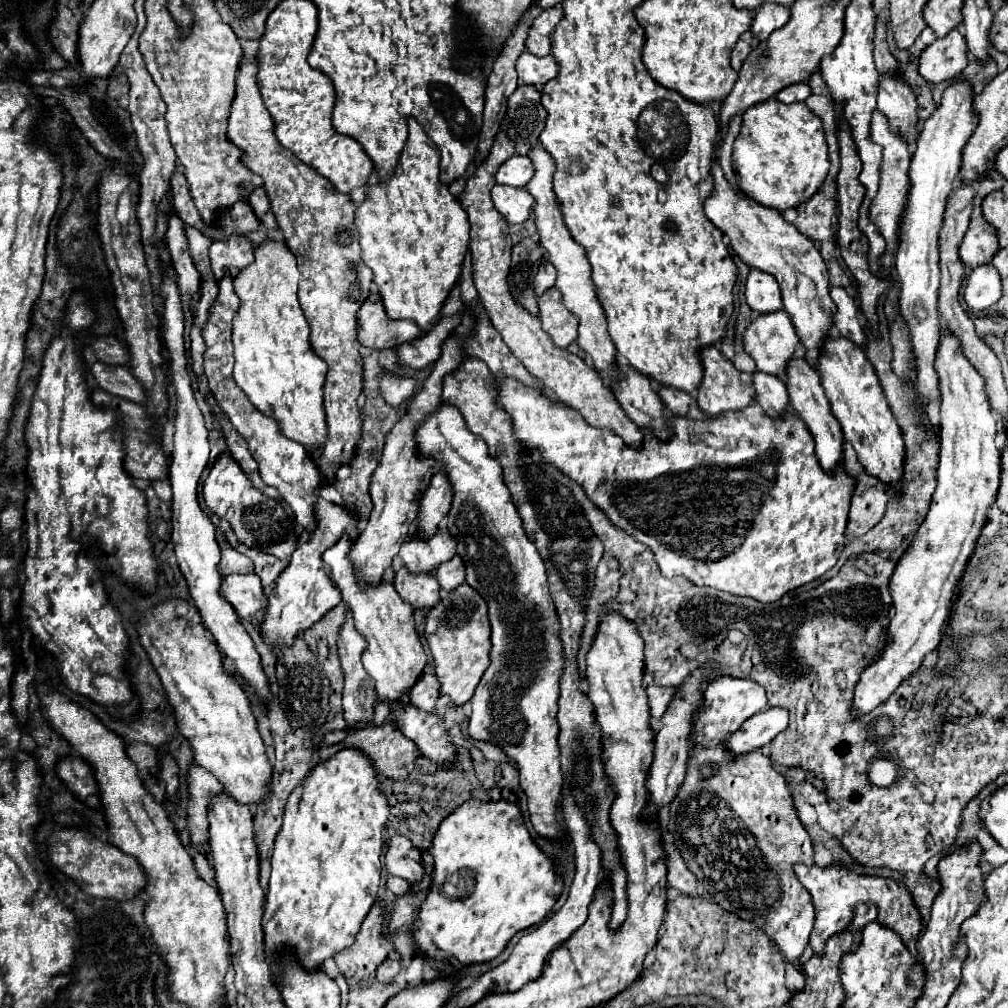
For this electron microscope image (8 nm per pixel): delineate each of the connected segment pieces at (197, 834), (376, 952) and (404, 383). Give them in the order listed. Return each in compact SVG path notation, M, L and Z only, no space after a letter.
M191 764L187 770L187 832L191 834L191 842L199 848L199 852L207 854L207 840L209 840L209 804L211 796L219 796L225 792L223 784L205 768L199 764Z
M375 902L355 936L355 944L335 954L333 960L347 978L347 984L355 984L355 980L375 980L377 966L393 950L387 936L383 936L383 916L383 902Z
M383 374L379 386L381 386L383 398L391 406L401 406L401 402L405 402L415 392L415 382L411 378L397 378L393 374Z

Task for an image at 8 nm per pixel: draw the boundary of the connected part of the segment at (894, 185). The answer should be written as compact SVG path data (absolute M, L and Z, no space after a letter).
M877 110L873 112L871 138L875 138L875 142L883 146L883 164L881 164L879 192L875 196L875 204L869 208L869 216L871 216L871 222L879 228L879 232L887 240L887 252L881 258L881 262L883 262L885 272L889 272L891 270L891 262L893 262L893 254L895 254L895 248L897 248L899 208L903 208L903 192L907 192L907 168L909 168L911 156L909 156L909 146L903 144L903 140L895 140L895 136L891 136L891 130L887 128L887 120L883 120L883 116L879 116Z

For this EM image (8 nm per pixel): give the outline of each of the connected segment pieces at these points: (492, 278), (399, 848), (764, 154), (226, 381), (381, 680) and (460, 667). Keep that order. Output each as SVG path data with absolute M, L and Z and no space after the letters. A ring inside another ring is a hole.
M503 120L489 156L469 174L465 190L459 196L459 202L461 202L463 210L467 212L469 224L471 224L469 250L471 250L471 262L473 262L473 282L479 292L479 300L485 306L495 330L501 334L503 342L513 352L513 356L517 356L523 362L523 366L537 380L541 380L541 384L545 386L545 390L549 394L557 396L553 400L577 410L589 426L609 428L611 432L621 436L625 440L625 444L629 444L631 448L641 448L643 446L643 432L637 428L637 424L633 424L625 416L623 408L615 400L613 392L601 382L599 374L593 368L589 368L579 356L575 356L563 348L559 350L553 344L553 340L549 338L549 334L543 332L541 320L527 316L527 310L519 308L519 304L515 304L515 300L509 292L509 284L507 284L509 260L511 260L509 224L495 210L493 200L491 200L491 188L495 186L495 172L499 170L499 166L507 158L511 158L515 154L515 142L507 138L507 128L509 128L509 122Z
M393 836L387 838L387 852L385 852L385 866L389 874L405 878L409 884L415 884L415 880L423 878L423 866L415 860L411 860L407 854L411 850L411 840L405 836Z
M791 84L775 98L759 102L743 114L741 132L733 144L737 184L749 198L767 208L795 208L799 202L809 200L827 178L829 158L823 122L803 102L809 94L811 88L807 84Z
M227 272L219 282L219 294L217 300L211 304L209 308L209 318L203 326L203 340L205 340L205 376L209 380L209 390L213 392L213 398L217 400L217 404L223 408L223 412L229 416L231 424L235 426L235 430L247 440L249 452L255 458L255 462L259 464L259 476L267 486L273 486L279 490L281 498L289 504L289 508L293 510L295 522L305 528L305 530L313 530L317 526L315 520L315 504L317 504L317 490L323 482L323 476L315 464L315 460L311 458L311 454L301 446L295 444L293 440L287 440L275 420L271 420L269 416L263 416L249 400L247 396L241 392L241 388L235 384L231 372L233 372L233 344L231 344L231 320L237 312L239 306L239 298L235 298L233 292L233 280L231 274Z
M341 536L335 546L325 550L323 562L329 568L329 574L337 588L341 590L343 600L353 612L355 628L367 638L367 650L363 652L363 666L375 678L377 682L377 694L383 696L387 702L403 702L407 704L407 688L415 684L415 678L425 668L425 652L421 648L415 620L413 620L413 606L401 600L401 596L395 592L393 584L379 582L379 584L363 584L353 568L353 562L349 560L349 550L353 546L351 536Z
M461 584L451 592L451 598L435 604L425 616L425 638L433 654L437 674L441 676L441 694L447 694L453 706L463 706L471 700L483 672L487 670L487 656L491 650L491 626L487 620L487 604L477 596L469 584ZM447 614L463 616L447 616Z

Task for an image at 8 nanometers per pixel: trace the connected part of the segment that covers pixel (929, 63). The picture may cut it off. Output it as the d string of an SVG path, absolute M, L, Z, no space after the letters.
M959 30L937 38L919 56L919 74L933 84L957 78L967 66L967 44Z

